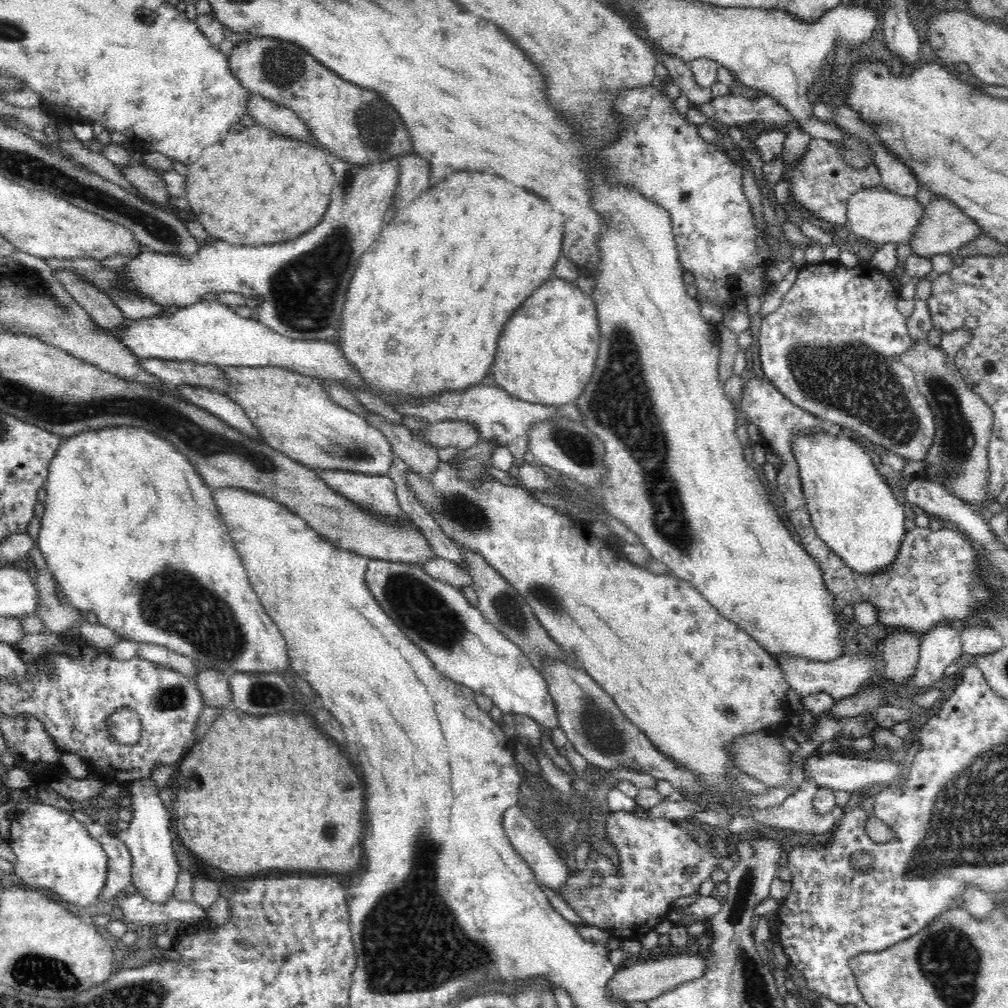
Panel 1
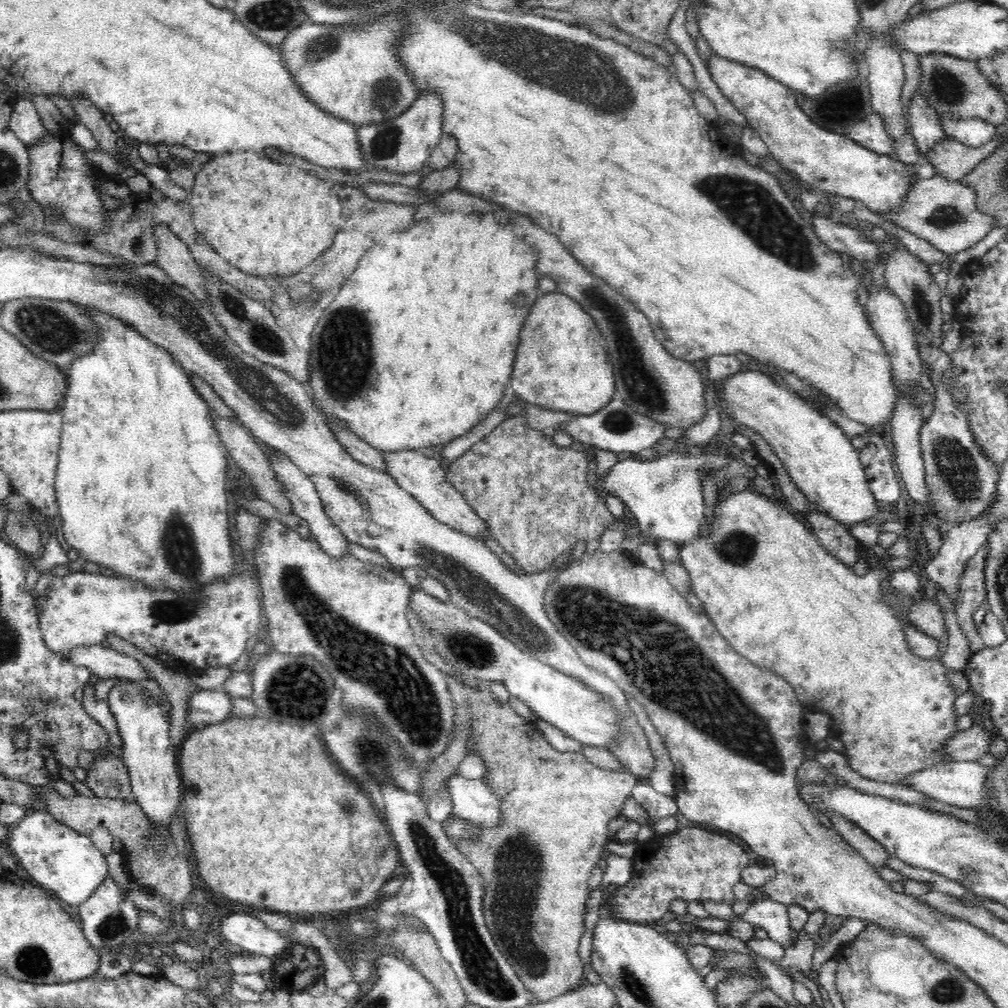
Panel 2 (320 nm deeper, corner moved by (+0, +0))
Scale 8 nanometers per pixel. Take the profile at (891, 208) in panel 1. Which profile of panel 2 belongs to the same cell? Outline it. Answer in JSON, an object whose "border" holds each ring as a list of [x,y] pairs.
{"border":[[[938,173],[931,178],[914,182],[898,210],[877,215],[891,220],[898,227],[915,234],[917,238],[924,238],[937,250],[948,255],[948,259],[952,259],[958,252],[972,248],[997,228],[996,215],[978,209],[976,189],[959,180],[950,181]]]}

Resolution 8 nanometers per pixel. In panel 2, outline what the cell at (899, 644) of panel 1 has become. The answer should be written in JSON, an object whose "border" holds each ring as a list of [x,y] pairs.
{"border":[[[927,594],[915,599],[905,620],[912,622],[912,626],[918,627],[920,631],[932,635],[932,638],[942,639],[947,631],[940,605]]]}

